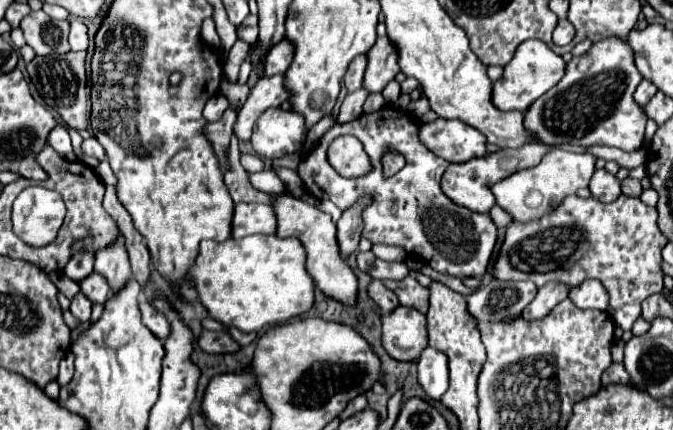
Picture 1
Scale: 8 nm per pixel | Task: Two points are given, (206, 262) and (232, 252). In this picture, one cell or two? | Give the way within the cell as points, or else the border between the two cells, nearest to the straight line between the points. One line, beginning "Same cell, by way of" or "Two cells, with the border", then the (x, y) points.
Same cell, by way of (207, 267)

